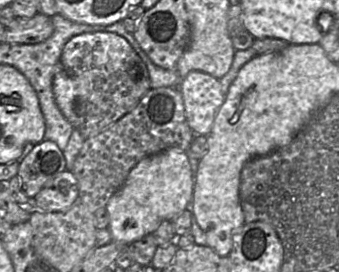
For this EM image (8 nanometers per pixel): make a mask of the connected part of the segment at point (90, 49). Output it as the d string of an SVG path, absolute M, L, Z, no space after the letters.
M90 32L90 33L82 33L76 36L73 36L71 39L67 41L64 45L62 54L61 54L61 65L67 76L69 77L70 81L73 84L74 94L76 98L76 105L78 107L78 116L79 116L79 127L75 128L78 129L81 135L87 139L93 137L109 127L111 124L118 121L122 118L125 114L130 112L141 100L141 98L151 89L150 87L150 79L147 67L142 59L138 56L138 54L134 51L132 46L124 39L122 36L116 33L109 33L109 32Z

